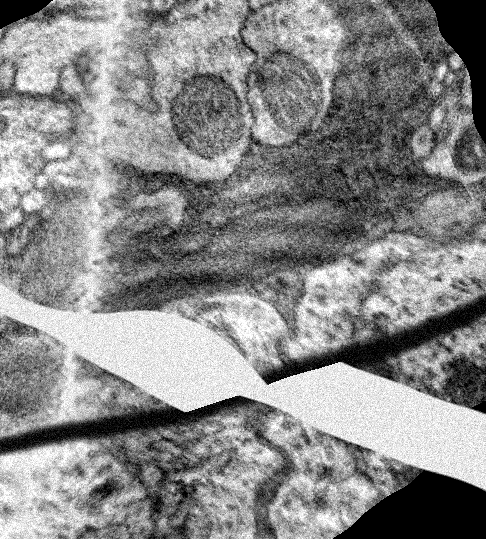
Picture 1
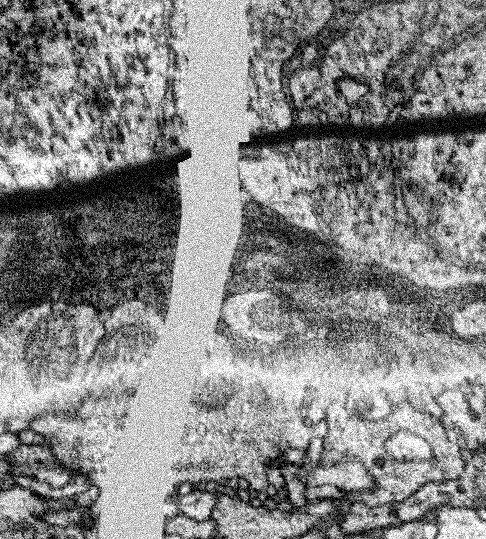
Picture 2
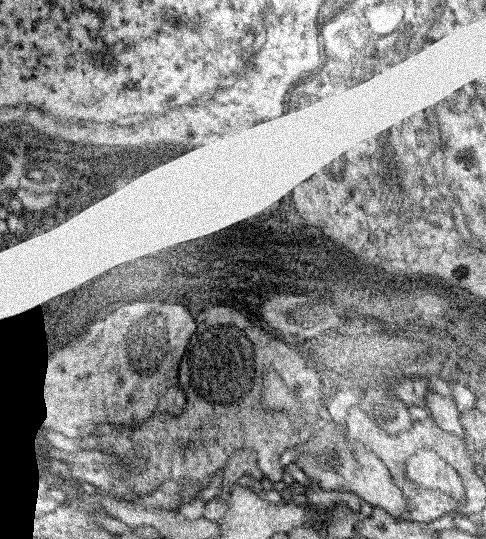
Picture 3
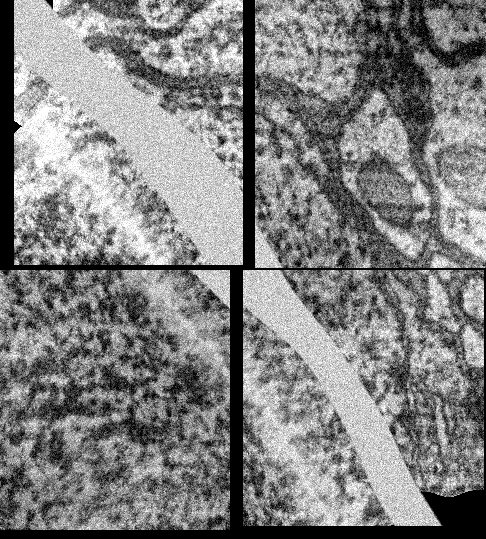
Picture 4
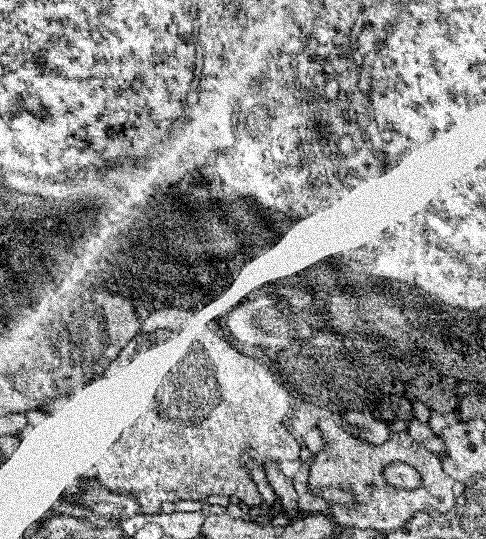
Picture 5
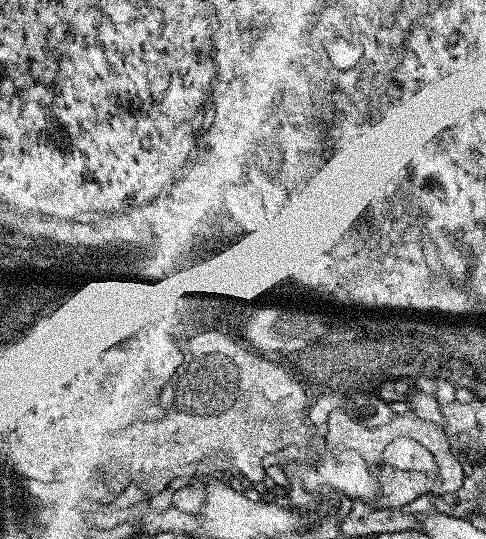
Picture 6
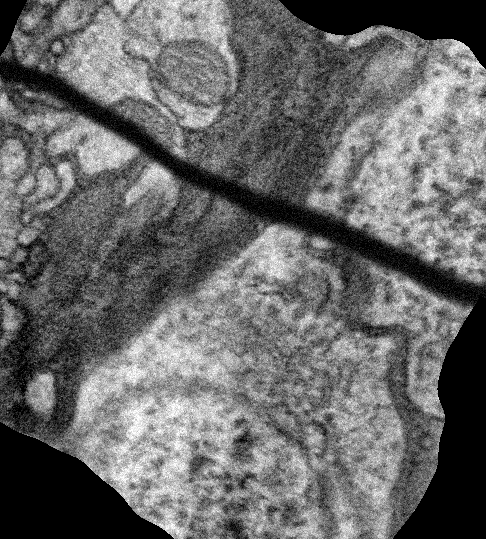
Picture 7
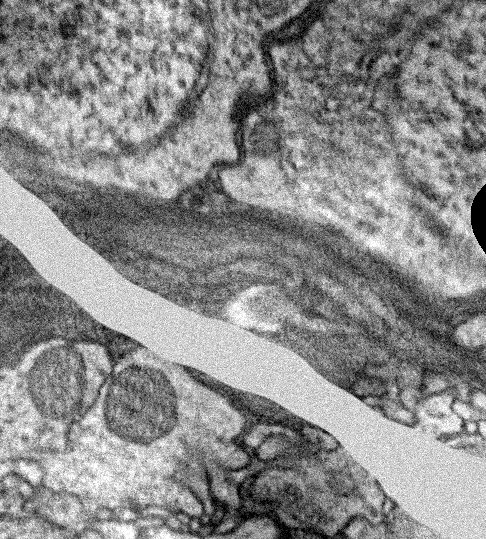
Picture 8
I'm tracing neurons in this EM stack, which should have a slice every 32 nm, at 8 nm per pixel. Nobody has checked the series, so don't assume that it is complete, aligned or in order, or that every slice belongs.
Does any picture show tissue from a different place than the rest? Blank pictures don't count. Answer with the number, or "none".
4

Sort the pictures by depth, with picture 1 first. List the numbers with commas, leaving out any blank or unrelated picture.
1, 7, 8, 5, 2, 6, 3

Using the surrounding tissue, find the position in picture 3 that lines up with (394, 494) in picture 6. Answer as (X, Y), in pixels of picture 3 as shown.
(418, 510)

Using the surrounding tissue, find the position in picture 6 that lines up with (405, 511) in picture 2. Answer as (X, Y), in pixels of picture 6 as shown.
(402, 519)

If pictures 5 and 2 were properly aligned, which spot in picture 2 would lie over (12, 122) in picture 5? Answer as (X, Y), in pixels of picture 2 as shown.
(6, 149)

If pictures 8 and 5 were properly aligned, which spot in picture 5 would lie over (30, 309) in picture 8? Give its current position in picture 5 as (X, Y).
(36, 276)

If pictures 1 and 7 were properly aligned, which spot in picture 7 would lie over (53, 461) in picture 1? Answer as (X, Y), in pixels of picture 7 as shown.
(192, 426)

